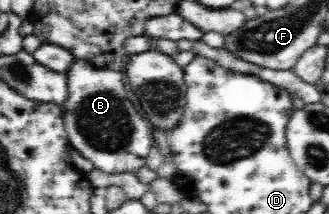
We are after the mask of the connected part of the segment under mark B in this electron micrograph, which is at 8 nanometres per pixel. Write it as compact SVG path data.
M75 59L65 72L68 87L68 98L63 107L63 119L69 142L84 158L93 163L96 170L104 174L134 175L136 170L146 166L150 146L154 144L152 130L140 118L134 104L128 100L125 73L95 67L90 61Z

